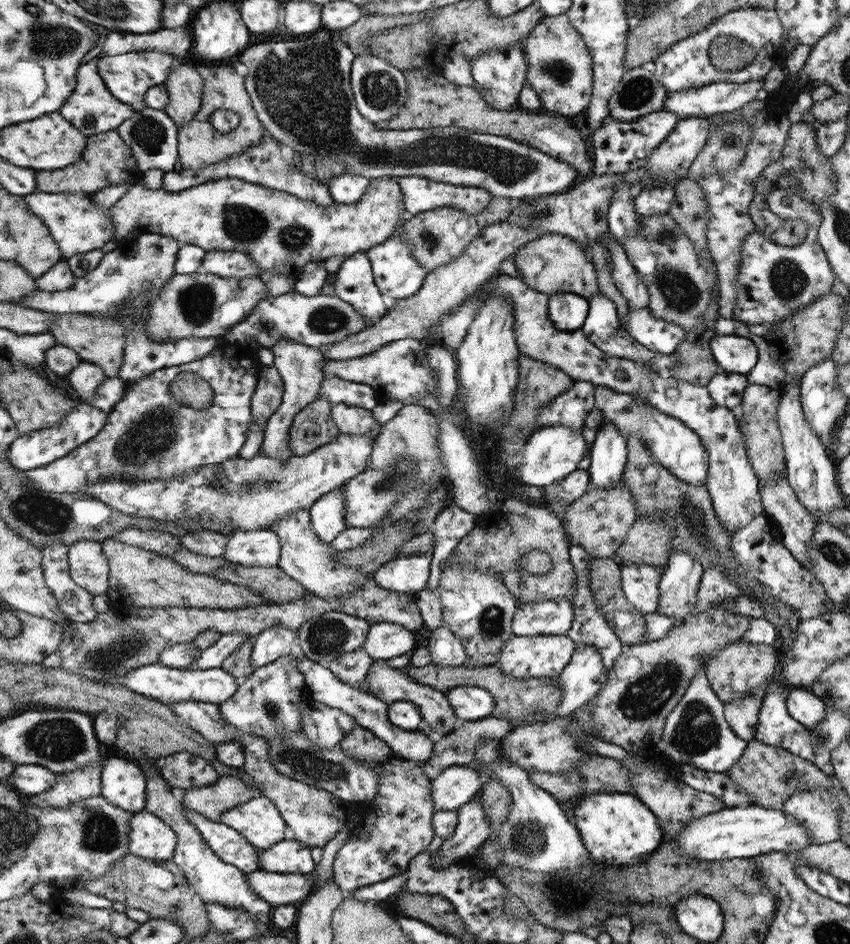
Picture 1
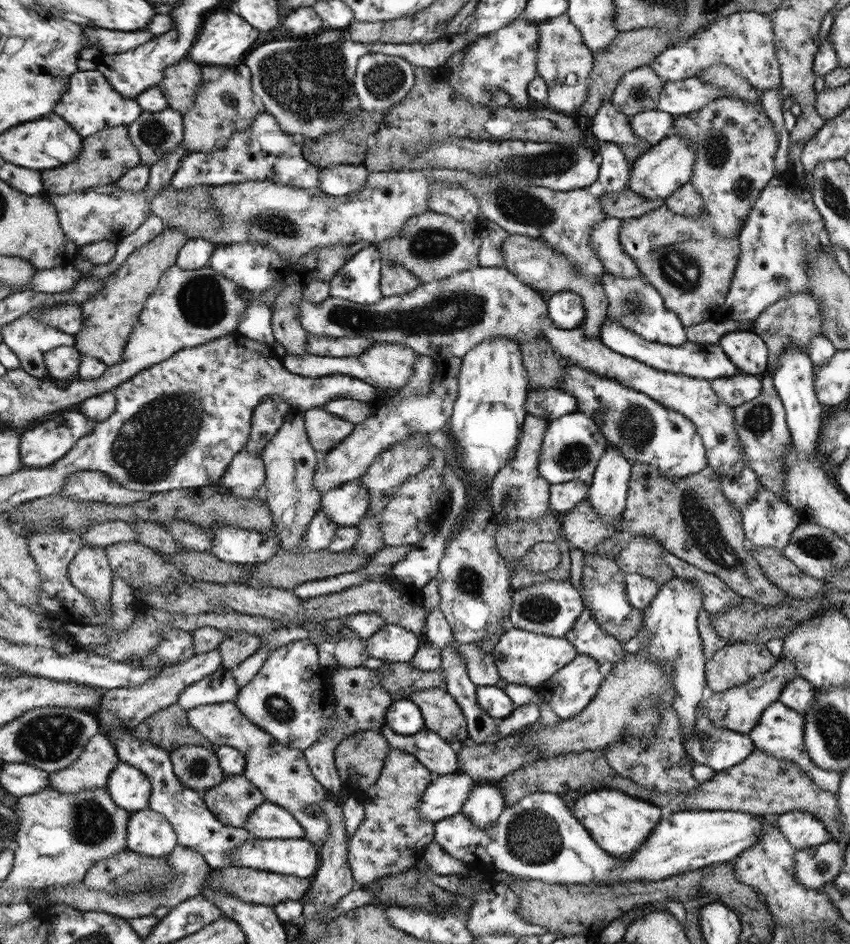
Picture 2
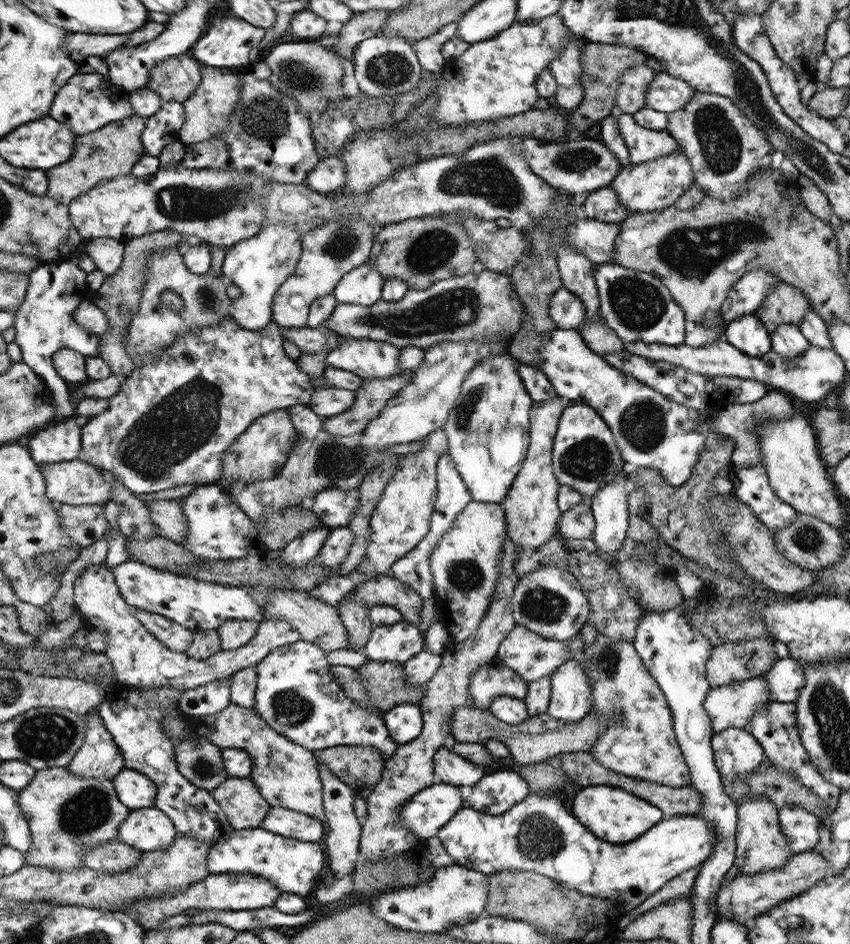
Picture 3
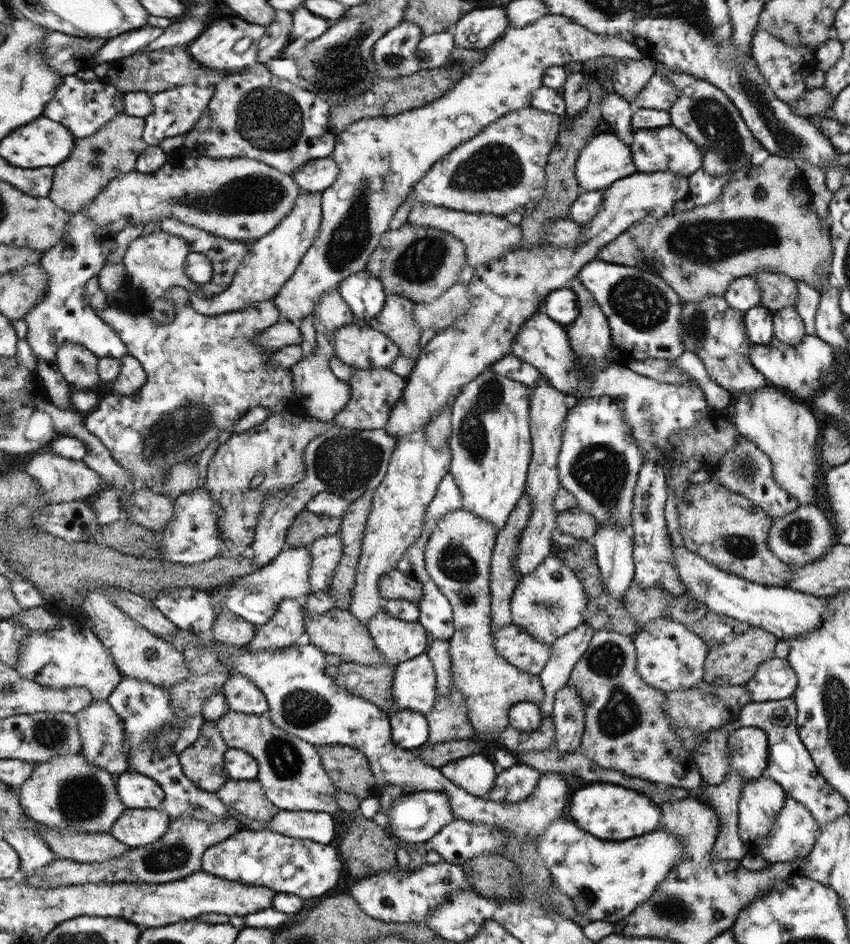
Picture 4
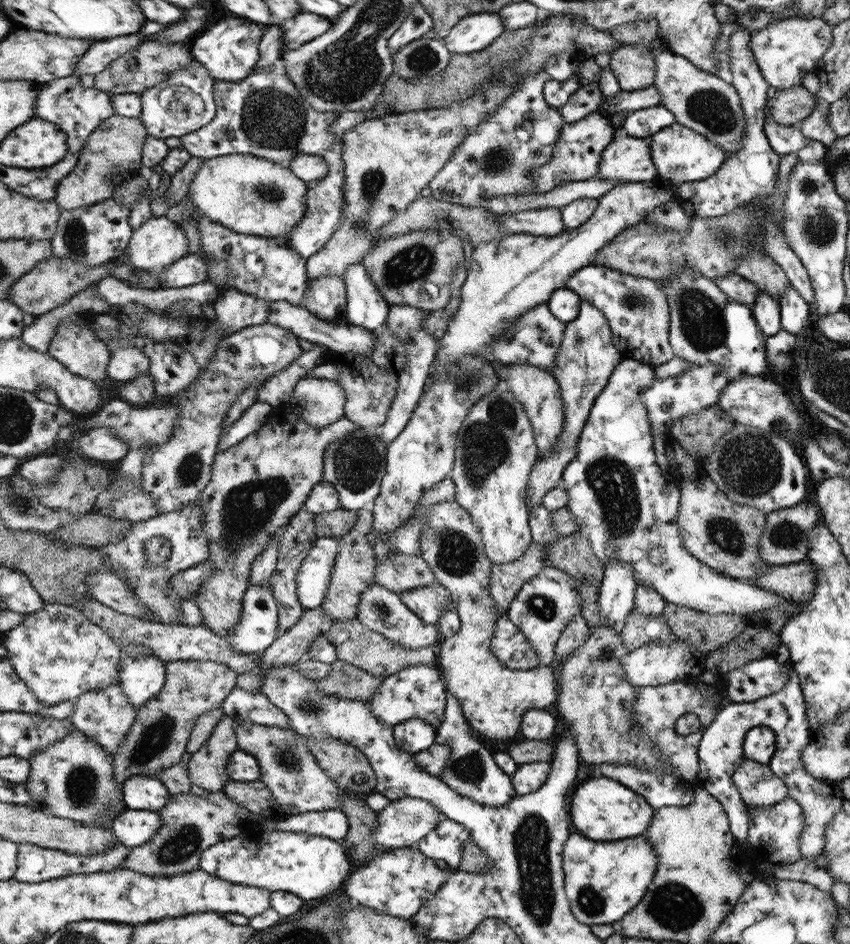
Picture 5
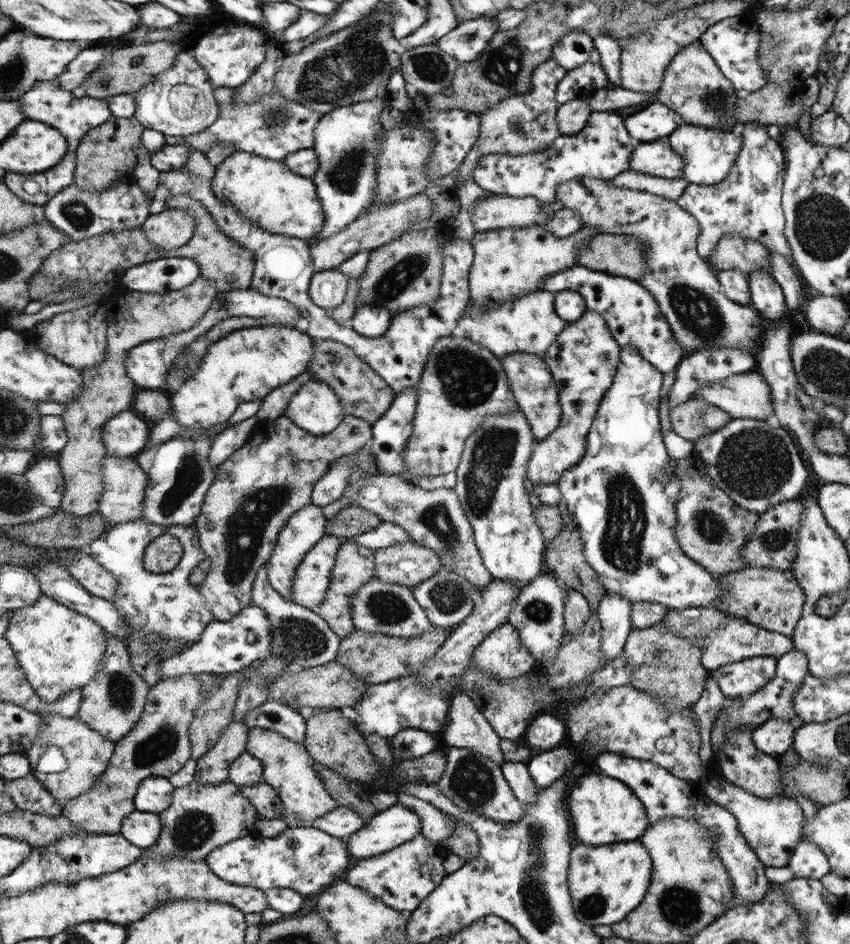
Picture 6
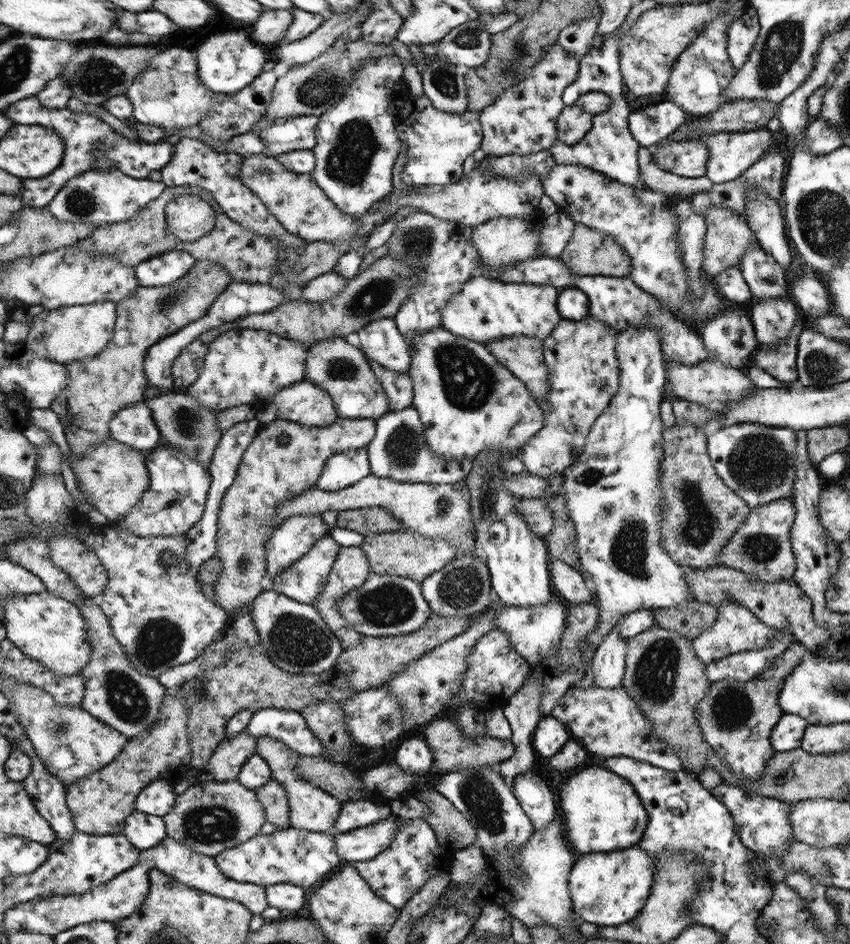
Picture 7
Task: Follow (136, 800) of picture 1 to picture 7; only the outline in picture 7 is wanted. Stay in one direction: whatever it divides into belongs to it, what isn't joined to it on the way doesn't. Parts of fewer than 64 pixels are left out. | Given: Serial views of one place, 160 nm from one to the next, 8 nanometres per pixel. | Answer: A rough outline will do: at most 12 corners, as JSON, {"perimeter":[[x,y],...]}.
{"perimeter":[[156,779],[139,792],[135,810],[163,817],[176,798],[172,781]]}

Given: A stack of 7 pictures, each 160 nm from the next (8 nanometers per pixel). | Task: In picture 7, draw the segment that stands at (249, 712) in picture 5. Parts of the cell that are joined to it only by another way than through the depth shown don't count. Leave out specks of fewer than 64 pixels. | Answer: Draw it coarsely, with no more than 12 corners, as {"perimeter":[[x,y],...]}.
{"perimeter":[[257,710],[246,731],[270,736],[300,756],[324,757],[324,747],[299,711]]}

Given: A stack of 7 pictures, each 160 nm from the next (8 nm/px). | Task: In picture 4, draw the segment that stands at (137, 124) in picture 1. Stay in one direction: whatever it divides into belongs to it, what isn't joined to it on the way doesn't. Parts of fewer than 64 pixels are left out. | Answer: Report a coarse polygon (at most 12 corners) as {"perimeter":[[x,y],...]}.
{"perimeter":[[196,82],[152,93],[145,142],[184,136],[209,108],[215,84]]}

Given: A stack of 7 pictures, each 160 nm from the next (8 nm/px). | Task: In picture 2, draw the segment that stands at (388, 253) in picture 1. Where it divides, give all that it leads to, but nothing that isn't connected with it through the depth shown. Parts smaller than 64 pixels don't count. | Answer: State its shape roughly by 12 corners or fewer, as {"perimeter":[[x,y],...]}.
{"perimeter":[[381,260],[381,290],[400,296],[420,286],[402,266]]}

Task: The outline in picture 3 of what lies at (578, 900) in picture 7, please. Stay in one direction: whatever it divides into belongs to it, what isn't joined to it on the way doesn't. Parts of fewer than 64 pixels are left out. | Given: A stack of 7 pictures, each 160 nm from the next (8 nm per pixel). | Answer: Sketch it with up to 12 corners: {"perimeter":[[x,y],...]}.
{"perimeter":[[553,793],[464,807],[437,837],[485,875],[533,871],[636,908],[717,846],[699,814],[602,842]]}

